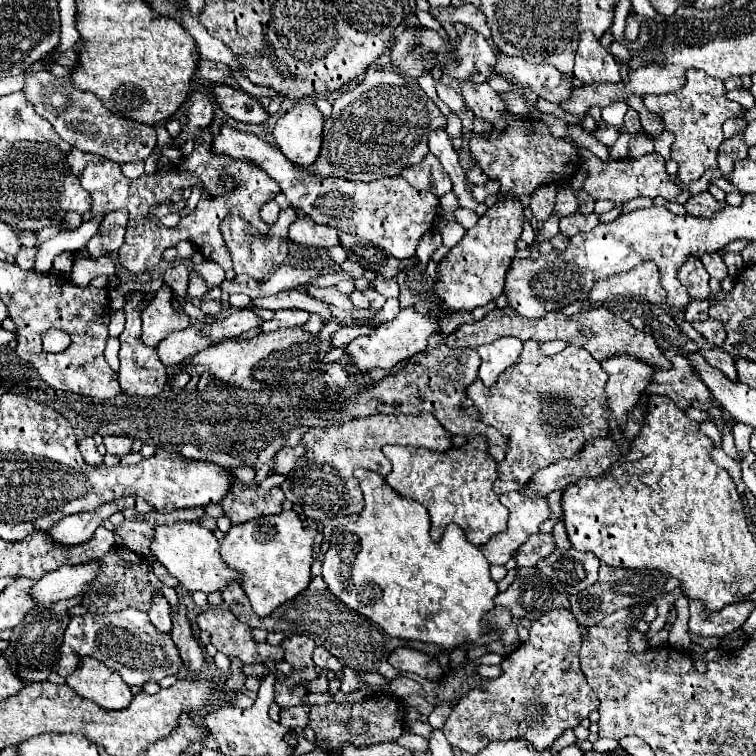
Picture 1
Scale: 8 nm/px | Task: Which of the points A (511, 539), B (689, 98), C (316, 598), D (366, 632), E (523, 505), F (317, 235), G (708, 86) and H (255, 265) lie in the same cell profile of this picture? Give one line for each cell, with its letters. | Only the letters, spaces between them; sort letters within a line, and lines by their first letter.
A E
B G
C D
F
H

